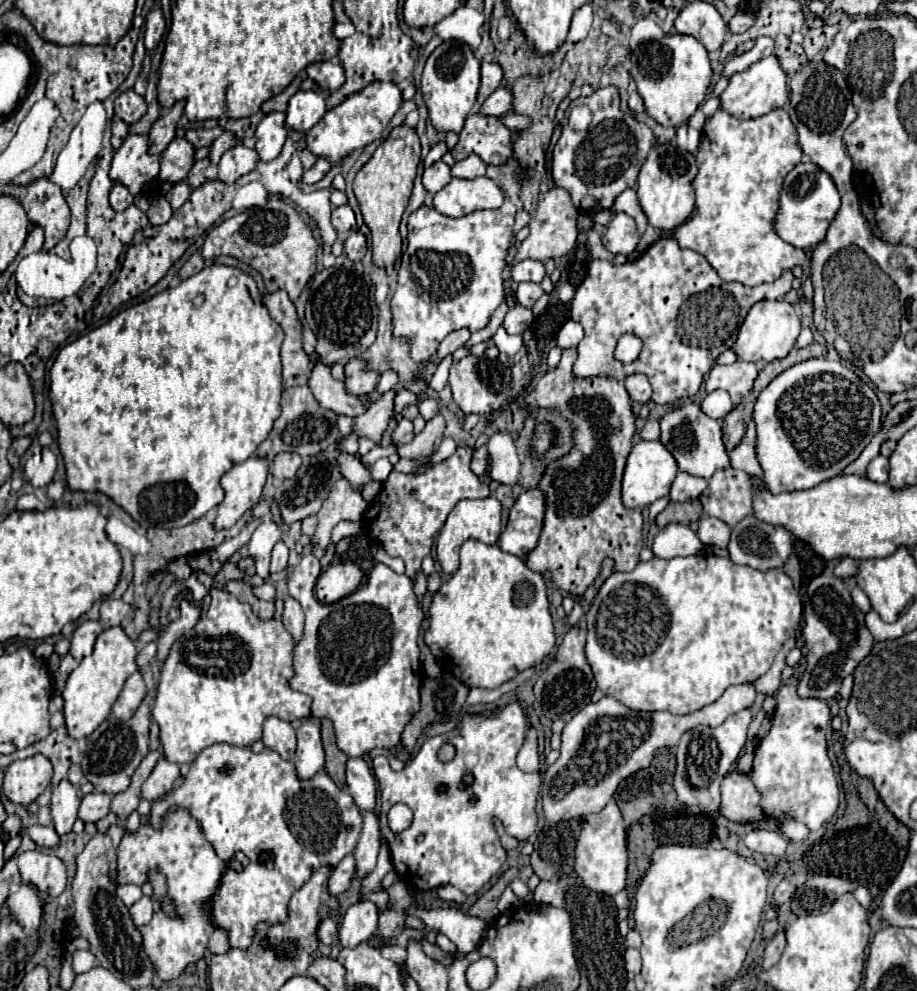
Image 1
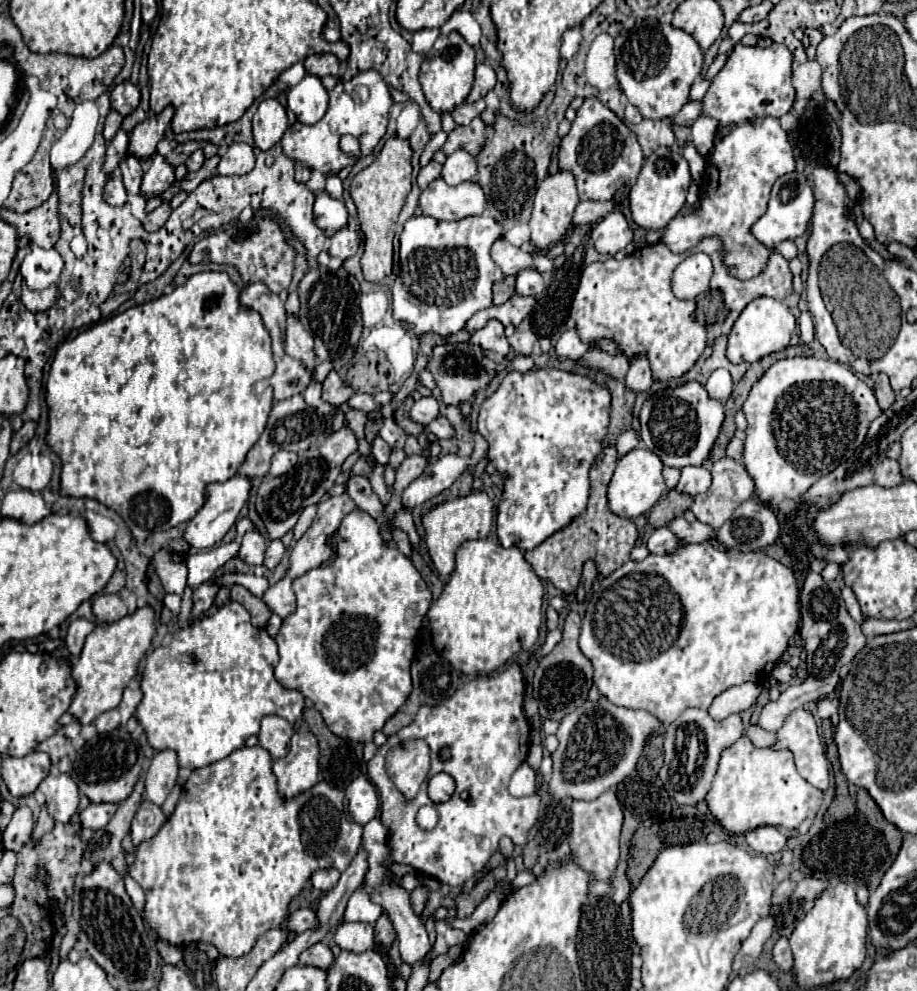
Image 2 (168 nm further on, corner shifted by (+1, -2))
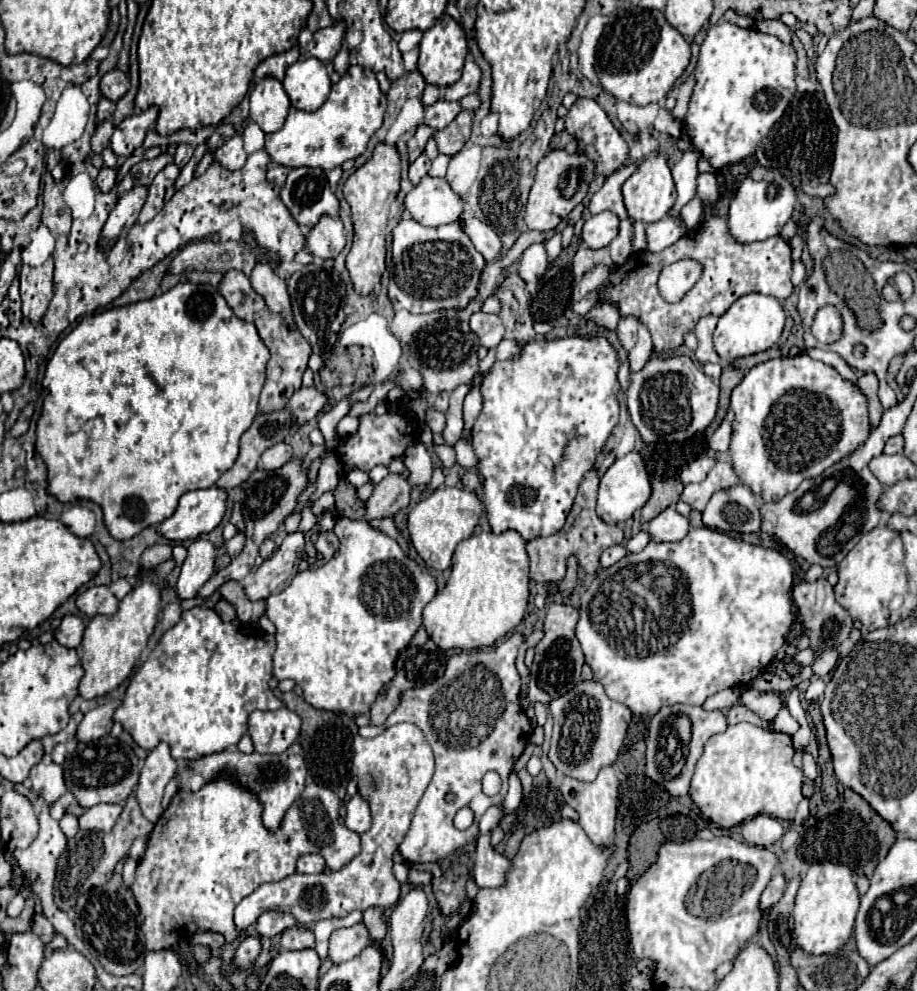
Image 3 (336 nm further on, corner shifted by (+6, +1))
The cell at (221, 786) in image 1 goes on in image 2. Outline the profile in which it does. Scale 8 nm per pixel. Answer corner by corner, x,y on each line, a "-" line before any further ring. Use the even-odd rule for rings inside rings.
256,745
256,747
240,747
236,751
232,751
228,757
220,759
220,761
214,761
212,765
206,765
206,767
200,767
200,769
194,769
190,779
186,781
186,785
182,787
182,795
176,803
176,809
174,813
168,817
168,821
160,827
160,831
140,843
138,851
136,851
136,861
132,867
128,867
130,871
130,877
140,883
140,887
144,889
146,893
146,905
144,905
144,919
152,925
152,929
156,929
156,933
160,935
160,939
172,943
172,945
178,945
178,947
186,947
188,943
196,943
196,941
204,941
204,943
212,943
220,955
226,955
226,957
242,957
242,955
248,955
256,941
270,929
280,929
282,923
286,921
288,913
290,913
290,903
300,895
300,891
304,887
308,887
310,883
310,877
318,871
318,869
326,869
326,867
334,867
338,871
344,871
350,861
354,859
356,851
360,849
360,843
362,843
362,825
356,823
348,809
346,809
346,797
344,797
344,791
342,789
336,789
336,787
330,787
326,781
318,781
312,789
308,791
302,791
290,799
282,797
278,793
278,783
274,781
274,773
272,773
272,763
274,759
270,757
270,753

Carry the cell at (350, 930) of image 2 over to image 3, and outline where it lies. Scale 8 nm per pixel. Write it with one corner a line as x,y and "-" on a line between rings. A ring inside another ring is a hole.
355,924
351,928
339,928
333,932
329,940
329,958
333,964
347,962
357,956
369,944
369,932
363,924

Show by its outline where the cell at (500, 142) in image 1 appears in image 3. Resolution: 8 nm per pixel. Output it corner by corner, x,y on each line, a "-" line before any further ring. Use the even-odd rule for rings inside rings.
461,110
457,114
457,118
443,130
437,130
433,134
437,146
439,146
439,152
441,154
447,154
447,156
453,156
457,154
463,144
469,140
471,136
471,120
473,120
473,112
469,110

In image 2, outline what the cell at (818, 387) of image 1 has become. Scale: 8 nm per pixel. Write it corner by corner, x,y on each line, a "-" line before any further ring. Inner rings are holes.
792,357
774,363
752,387
742,411
748,419
742,463
754,477
756,493
766,505
778,505
786,499
802,497
820,477
848,461
862,445
870,423
882,413
874,391
846,365
816,357

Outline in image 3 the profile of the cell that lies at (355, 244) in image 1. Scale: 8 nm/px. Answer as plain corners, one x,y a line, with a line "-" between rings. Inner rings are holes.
321,216
321,220
305,236
305,248
317,258
335,258
347,242
343,222
339,218

